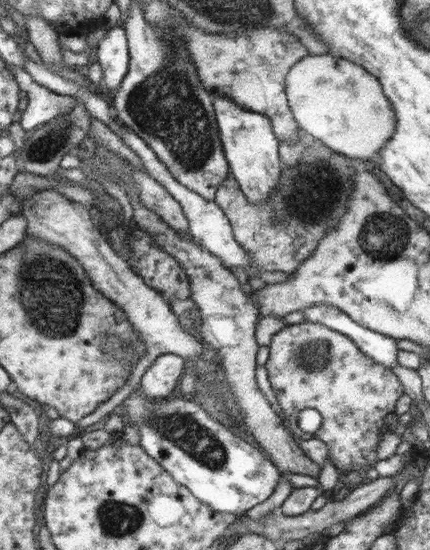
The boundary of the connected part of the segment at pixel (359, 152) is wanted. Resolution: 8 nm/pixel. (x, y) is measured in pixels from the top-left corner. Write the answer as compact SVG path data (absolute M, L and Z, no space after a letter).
M308 54L285 74L285 91L298 127L334 154L352 160L375 160L397 132L397 112L386 99L381 83L349 60Z

